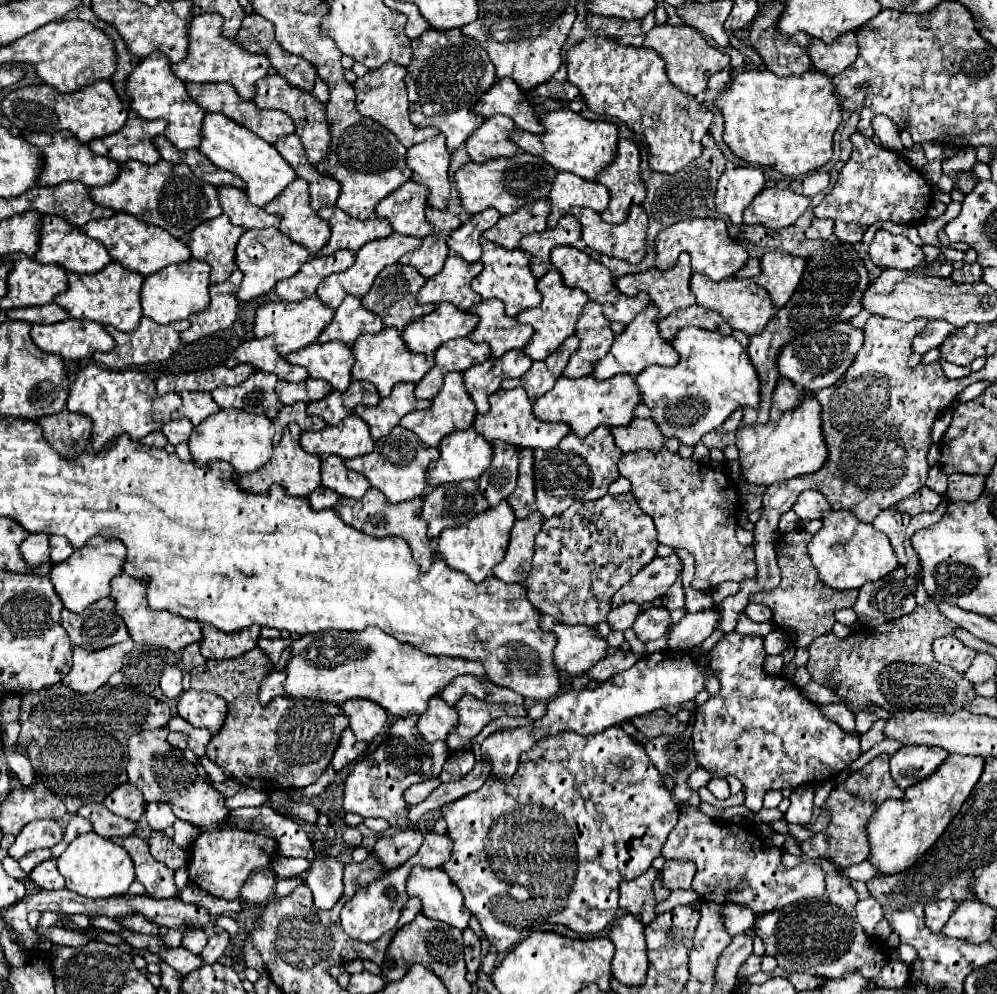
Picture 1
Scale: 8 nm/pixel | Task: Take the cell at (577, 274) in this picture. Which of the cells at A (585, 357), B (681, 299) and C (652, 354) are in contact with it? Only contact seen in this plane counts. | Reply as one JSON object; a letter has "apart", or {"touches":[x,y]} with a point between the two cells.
{"A":{"touches":[602,308]},"B":{"touches":[617,288]},"C":{"touches":[637,314]}}

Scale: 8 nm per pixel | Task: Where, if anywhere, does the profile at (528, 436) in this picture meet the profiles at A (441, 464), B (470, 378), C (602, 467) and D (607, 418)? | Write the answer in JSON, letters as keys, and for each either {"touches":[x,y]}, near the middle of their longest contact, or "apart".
{"A":{"touches":[481,435]},"B":{"touches":[489,403]},"C":{"touches":[554,447]},"D":{"touches":[549,421]}}

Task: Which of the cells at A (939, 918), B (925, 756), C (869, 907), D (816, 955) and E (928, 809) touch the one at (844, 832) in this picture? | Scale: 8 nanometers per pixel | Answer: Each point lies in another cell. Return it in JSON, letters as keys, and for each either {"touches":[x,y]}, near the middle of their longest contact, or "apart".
{"A":"apart","B":{"touches":[892,777]},"C":"apart","D":{"touches":[829,859]},"E":{"touches":[871,817]}}

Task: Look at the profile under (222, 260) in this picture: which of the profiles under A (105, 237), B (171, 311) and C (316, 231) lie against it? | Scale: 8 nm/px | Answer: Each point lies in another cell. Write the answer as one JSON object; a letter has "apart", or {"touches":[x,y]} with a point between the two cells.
{"A":{"touches":[187,247]},"B":{"touches":[207,263]},"C":"apart"}

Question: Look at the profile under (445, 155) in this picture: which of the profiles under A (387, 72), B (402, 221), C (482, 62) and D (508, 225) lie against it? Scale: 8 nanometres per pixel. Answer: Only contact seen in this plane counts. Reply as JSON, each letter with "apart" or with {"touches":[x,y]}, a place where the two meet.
{"A":{"touches":[423,141]},"B":{"touches":[423,185]},"C":{"touches":[445,141]},"D":"apart"}

